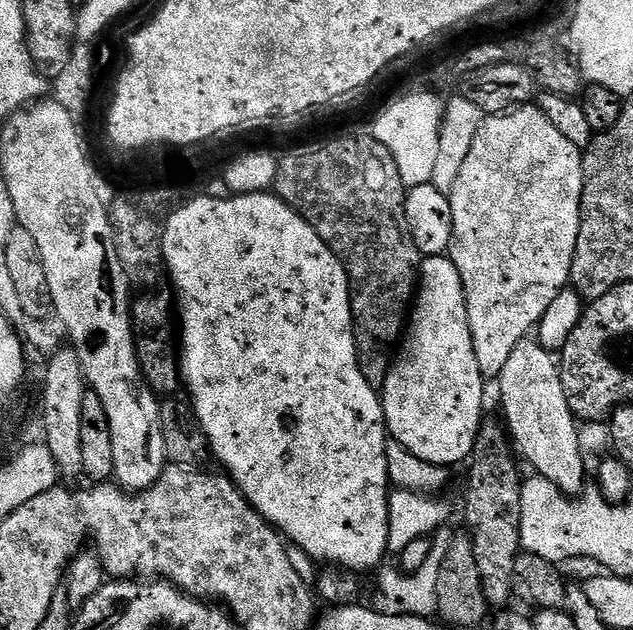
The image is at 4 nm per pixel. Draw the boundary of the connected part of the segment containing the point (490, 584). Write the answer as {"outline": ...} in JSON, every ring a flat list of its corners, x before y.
{"outline":[[498,419,490,420,480,424,477,442,469,457,467,509,463,516,467,519,466,531,473,542,473,554,477,557,477,570,481,572,487,603,492,609,503,610,513,600,515,563,521,554,523,480,519,476,520,461,506,427]]}

